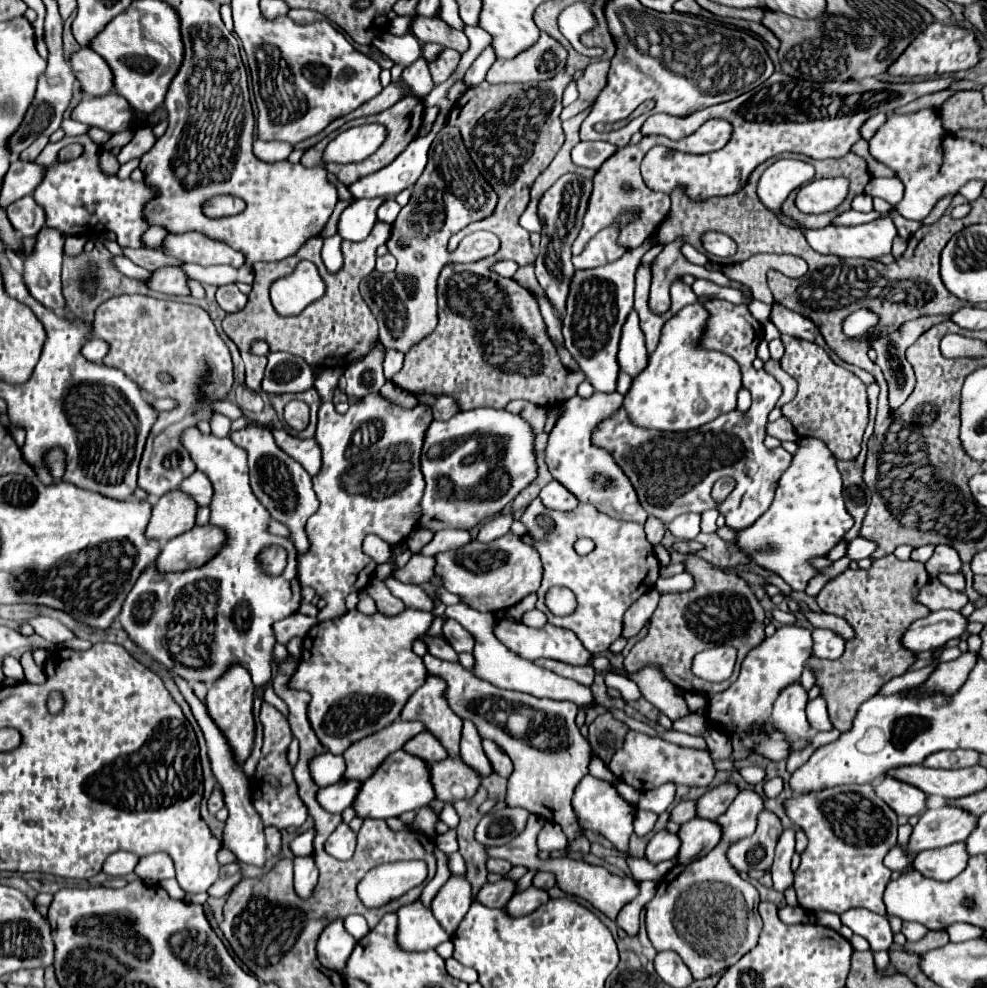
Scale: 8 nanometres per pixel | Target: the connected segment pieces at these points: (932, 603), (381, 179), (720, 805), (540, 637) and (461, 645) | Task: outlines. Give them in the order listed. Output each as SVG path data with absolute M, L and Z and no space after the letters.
M931 578L923 586L923 590L919 590L919 594L915 596L915 602L927 606L929 610L943 610L943 608L961 610L969 602L969 598L963 592L955 592L943 586L939 578Z
M441 110L433 123L432 130L425 138L415 138L415 140L399 154L399 158L395 158L395 162L391 162L391 164L385 166L383 170L377 170L375 174L365 176L365 178L357 180L355 184L351 184L351 186L349 186L351 194L353 194L355 198L375 198L375 196L383 196L383 194L387 194L387 196L397 196L401 190L411 188L411 186L419 180L419 176L423 174L423 170L425 170L427 152L429 152L437 132L447 123L448 113L448 111Z
M719 784L717 788L709 790L697 800L697 816L717 820L721 814L725 814L725 810L729 808L737 794L739 794L737 784Z
M507 618L497 620L497 624L493 626L493 634L505 644L509 646L509 650L515 650L519 656L527 658L527 660L537 660L537 658L551 658L551 660L563 660L567 664L585 664L591 654L587 654L585 646L577 640L575 632L567 630L567 628L555 628L551 624L545 624L543 628L529 628L523 622L511 622Z
M447 618L443 624L443 636L455 648L455 652L473 652L475 638L453 618Z

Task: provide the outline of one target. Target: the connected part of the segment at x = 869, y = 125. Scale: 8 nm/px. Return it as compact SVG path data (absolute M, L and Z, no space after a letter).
M877 113L869 118L861 127L861 140L867 140L869 142L876 131L885 123L886 119L885 113Z

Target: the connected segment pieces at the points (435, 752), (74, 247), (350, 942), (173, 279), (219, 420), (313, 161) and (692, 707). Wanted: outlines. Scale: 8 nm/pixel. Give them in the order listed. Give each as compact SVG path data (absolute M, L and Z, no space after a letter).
M427 730L423 734L417 734L415 738L411 738L411 742L407 742L407 746L403 746L403 748L411 750L413 754L419 754L419 758L425 758L429 764L449 758L449 752L445 750L445 746Z
M67 236L67 240L65 240L65 252L67 252L69 256L75 256L75 254L83 252L85 242L87 242L85 236Z
M343 920L331 922L323 930L317 942L317 956L319 962L329 970L343 970L347 966L347 960L355 948L357 940L343 928Z
M159 268L153 272L153 282L147 286L151 290L163 292L163 294L175 294L175 296L189 296L189 276L179 268Z
M213 414L209 424L211 424L211 434L215 434L219 438L227 436L229 430L231 430L231 420L227 416L223 416L223 414Z
M325 138L325 140L321 140L319 144L315 144L313 148L309 148L309 150L303 154L301 164L303 164L303 166L307 166L307 168L313 168L313 166L323 164L323 150L325 150L327 142L329 142L329 138Z
M685 692L685 701L690 711L697 711L707 704L707 697L701 692Z

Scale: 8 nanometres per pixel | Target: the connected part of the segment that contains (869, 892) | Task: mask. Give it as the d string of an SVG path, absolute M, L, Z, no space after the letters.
M851 784L851 786L835 786L815 794L795 794L789 802L785 802L785 810L793 824L799 824L805 830L809 844L801 854L801 866L795 872L795 890L799 906L809 912L827 910L841 914L850 908L866 908L881 915L886 915L883 902L885 886L889 884L891 870L885 868L883 858L897 844L897 818L895 812L875 796L873 784Z

